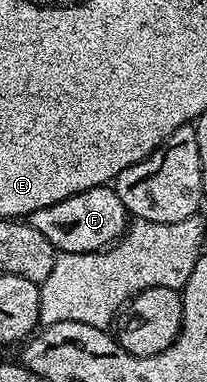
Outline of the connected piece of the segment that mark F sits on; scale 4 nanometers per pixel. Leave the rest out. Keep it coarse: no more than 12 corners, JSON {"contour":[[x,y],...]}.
{"contour":[[116,187],[83,190],[27,222],[58,253],[104,252],[131,217]]}

